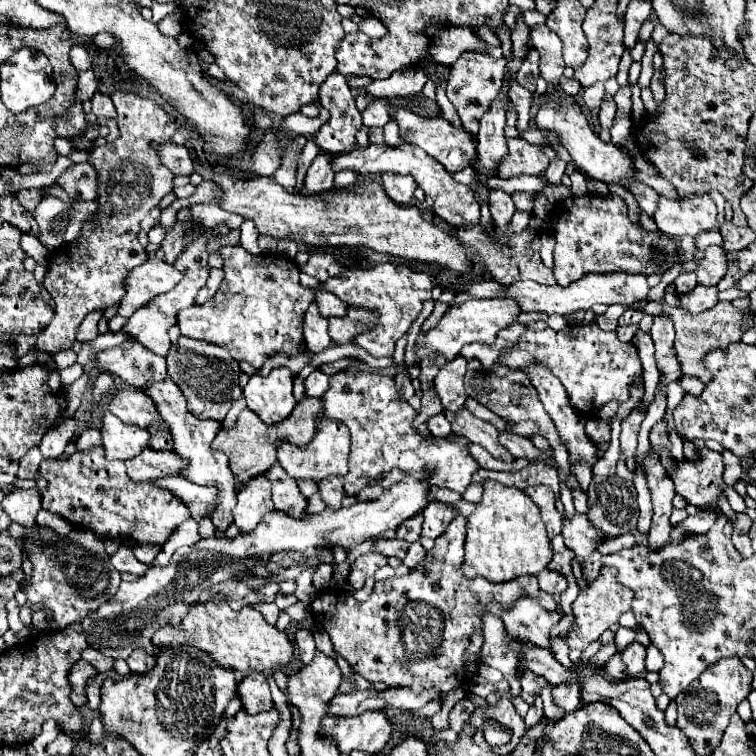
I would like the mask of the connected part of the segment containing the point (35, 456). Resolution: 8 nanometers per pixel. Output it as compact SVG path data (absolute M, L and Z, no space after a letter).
M33 446L33 448L31 448L31 450L21 458L17 478L37 478L41 460L43 460L43 454L41 454L39 446Z

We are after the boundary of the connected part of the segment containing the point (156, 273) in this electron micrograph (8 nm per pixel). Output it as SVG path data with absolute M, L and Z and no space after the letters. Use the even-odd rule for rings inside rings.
M154 257L125 278L125 296L119 304L117 314L129 318L137 308L145 306L151 298L169 292L181 280L181 272L163 260Z

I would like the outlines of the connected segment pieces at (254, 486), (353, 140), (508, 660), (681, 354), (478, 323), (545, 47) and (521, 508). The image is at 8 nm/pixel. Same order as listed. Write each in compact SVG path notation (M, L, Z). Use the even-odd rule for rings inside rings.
M261 476L249 480L239 492L237 506L233 508L233 518L237 528L241 532L251 532L271 512L273 512L273 502L271 502L269 482L265 482L265 478Z
M331 72L325 82L321 84L321 90L319 90L319 102L321 106L329 112L329 120L315 132L315 142L317 146L325 152L325 154L341 154L345 150L353 150L357 148L357 132L361 130L363 126L363 118L361 118L361 112L357 110L355 106L355 98L353 98L353 92L345 80L345 76L341 76L339 72Z
M489 612L483 614L484 643L481 649L481 659L484 664L501 670L510 685L510 695L518 697L521 693L520 682L515 678L518 664L517 654L521 643L510 637L500 618Z
M719 301L719 304L713 306L711 310L705 310L705 312L697 314L697 316L691 316L689 312L685 312L681 308L671 308L671 306L659 304L659 302L649 302L645 306L645 312L653 314L653 316L655 314L669 314L671 316L671 320L675 324L675 332L677 332L675 350L677 350L677 358L681 360L681 370L683 370L683 374L695 376L701 382L709 382L709 378L711 378L711 374L701 366L701 358L713 348L721 348L721 346L727 346L729 342L741 340L743 332L747 330L745 320L751 322L755 318L755 310L751 310L751 308L745 308L745 310L735 308L728 301Z
M511 298L469 300L469 302L463 302L463 304L449 306L445 316L439 320L439 324L433 330L423 334L420 333L414 347L416 359L421 362L423 358L431 356L433 352L441 352L441 354L445 354L447 360L453 360L465 344L471 344L471 342L493 344L501 330L505 330L505 328L509 328L511 324L517 322L519 314L521 314L521 308Z
M541 24L531 30L531 42L533 42L533 48L537 48L541 54L543 80L547 82L547 86L559 88L559 78L563 76L563 70L565 70L561 40L545 24Z
M487 482L479 508L467 518L465 560L461 564L465 578L473 580L481 576L489 582L507 582L523 574L537 576L549 562L549 538L535 502L519 488Z

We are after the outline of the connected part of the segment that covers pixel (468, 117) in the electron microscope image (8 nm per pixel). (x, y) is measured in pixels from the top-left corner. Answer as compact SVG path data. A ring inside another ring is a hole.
M465 52L459 56L459 60L451 66L451 82L447 84L447 98L459 112L463 128L477 136L479 120L485 112L489 112L491 102L503 94L503 68L507 60L505 58L493 58L483 52Z

